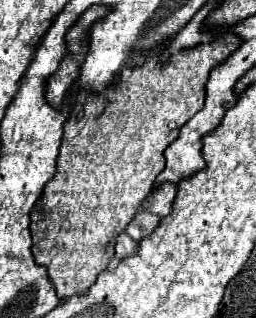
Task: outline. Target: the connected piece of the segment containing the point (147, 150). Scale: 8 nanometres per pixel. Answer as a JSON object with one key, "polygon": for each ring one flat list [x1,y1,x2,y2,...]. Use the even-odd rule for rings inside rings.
{"polygon":[[223,34,211,44,203,44,191,50,183,50,161,66,159,54,147,58,141,68,123,70,121,80,109,86,103,94,91,94,79,90,71,108,71,116,65,122,63,142,57,158,57,174,45,186,39,206,31,214,31,236,33,236,33,256,37,264,47,266,53,274,51,282,59,298,69,298,71,294,83,294,91,288,97,274,105,270,109,260,115,256,117,236,127,228,143,200,149,196,157,174,165,166,165,148,175,142,181,126,197,114,205,100,205,82,209,72,223,62,239,46,235,34]]}

